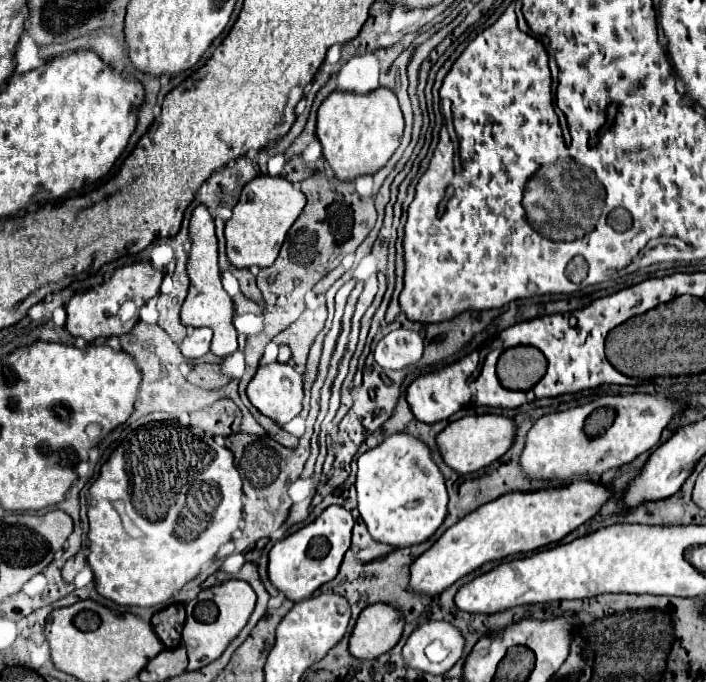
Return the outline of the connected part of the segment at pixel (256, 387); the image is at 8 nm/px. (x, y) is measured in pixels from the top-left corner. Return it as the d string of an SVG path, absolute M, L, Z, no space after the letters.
M268 363L268 365L260 365L254 379L248 383L248 399L250 403L266 417L270 417L272 421L276 421L278 425L288 423L290 419L298 417L302 411L302 399L304 399L304 389L302 389L302 375L288 363Z

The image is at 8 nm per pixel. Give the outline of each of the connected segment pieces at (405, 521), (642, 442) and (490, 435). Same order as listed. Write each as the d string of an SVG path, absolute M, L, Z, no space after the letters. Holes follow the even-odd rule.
M406 433L386 437L378 447L358 457L356 487L358 487L358 511L368 527L368 533L376 543L384 543L394 549L406 549L428 541L448 515L448 493L444 477L436 467L436 463L432 461L430 449L420 439Z
M616 393L598 395L592 403L582 407L546 414L532 425L532 429L526 435L526 445L520 455L520 469L530 481L534 479L572 481L574 477L600 477L610 469L618 469L634 461L640 453L650 451L660 441L662 429L678 411L680 405L662 395ZM598 407L612 409L614 421L602 435L590 439L584 435L584 421Z
M480 415L480 417L462 417L458 421L452 421L438 437L436 437L436 445L438 451L444 459L444 463L454 469L456 473L468 475L468 473L476 473L484 467L488 467L490 463L494 463L496 459L500 459L512 445L514 439L514 423L510 419L504 419L500 415Z

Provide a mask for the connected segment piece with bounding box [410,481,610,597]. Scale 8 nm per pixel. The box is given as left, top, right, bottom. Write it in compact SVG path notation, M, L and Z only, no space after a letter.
M572 481L568 487L536 491L536 493L508 493L468 513L452 525L426 553L422 553L410 567L410 591L418 595L440 595L462 579L480 569L484 563L506 559L514 553L528 553L558 543L570 531L592 519L600 505L610 497L610 491L590 481Z

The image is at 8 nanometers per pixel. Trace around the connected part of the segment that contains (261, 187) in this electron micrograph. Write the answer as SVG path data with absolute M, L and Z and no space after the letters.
M258 175L240 195L240 201L232 209L232 217L226 221L226 255L234 267L270 267L280 253L288 229L298 219L306 205L306 195L284 177Z

